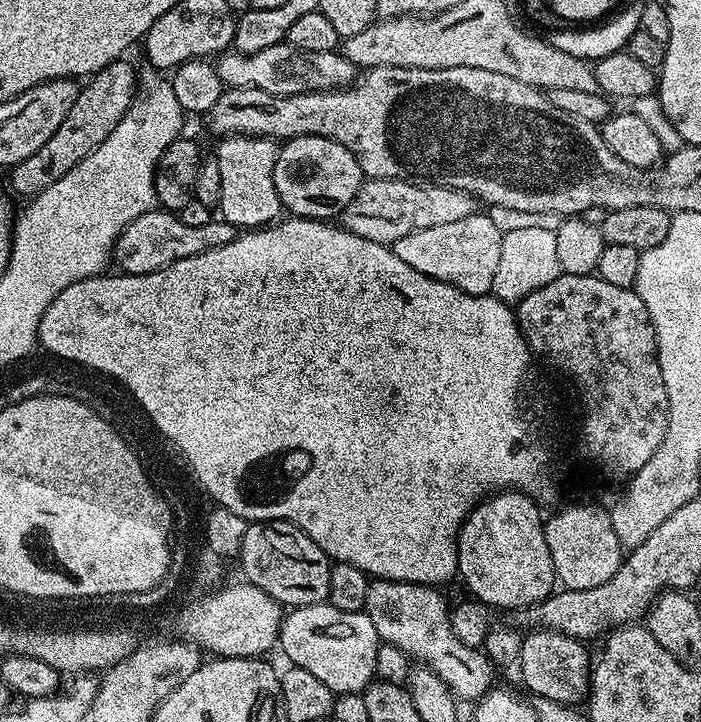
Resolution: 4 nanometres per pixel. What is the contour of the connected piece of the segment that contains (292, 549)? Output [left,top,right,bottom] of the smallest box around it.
[238,520,333,609]

